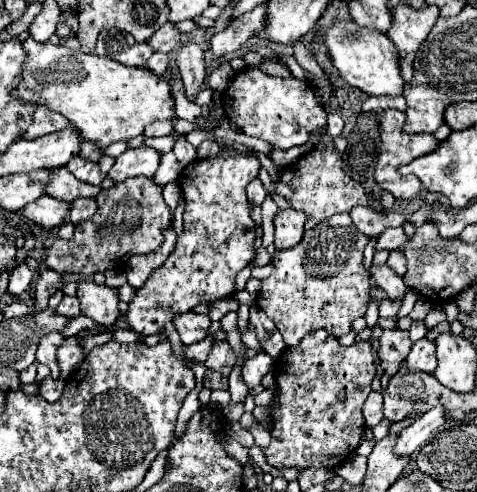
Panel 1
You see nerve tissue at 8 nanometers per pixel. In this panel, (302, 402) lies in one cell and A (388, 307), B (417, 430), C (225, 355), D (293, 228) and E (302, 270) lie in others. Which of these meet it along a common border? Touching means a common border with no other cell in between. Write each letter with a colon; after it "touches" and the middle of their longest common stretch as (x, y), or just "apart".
A: apart
B: apart
C: apart
D: apart
E: touches (312, 332)

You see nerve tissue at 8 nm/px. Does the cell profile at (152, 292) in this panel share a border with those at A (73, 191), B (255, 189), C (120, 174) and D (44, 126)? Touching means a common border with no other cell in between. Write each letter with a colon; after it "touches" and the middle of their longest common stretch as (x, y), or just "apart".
A: apart
B: touches (246, 190)
C: apart
D: apart

